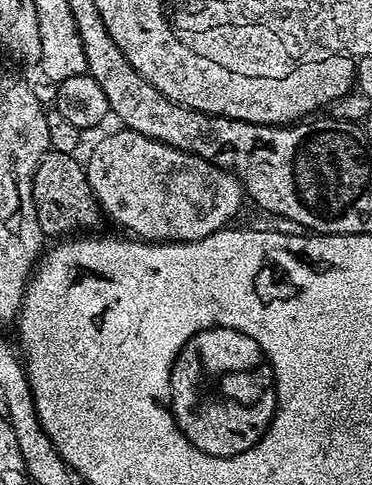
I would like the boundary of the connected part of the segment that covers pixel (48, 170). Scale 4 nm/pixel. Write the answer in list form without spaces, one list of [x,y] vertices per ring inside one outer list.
[[[49,151],[38,162],[32,175],[32,197],[38,214],[38,222],[45,233],[56,235],[80,234],[92,230],[99,220],[102,220],[100,203],[90,190],[88,174],[83,163],[76,161],[77,157],[70,153]]]

